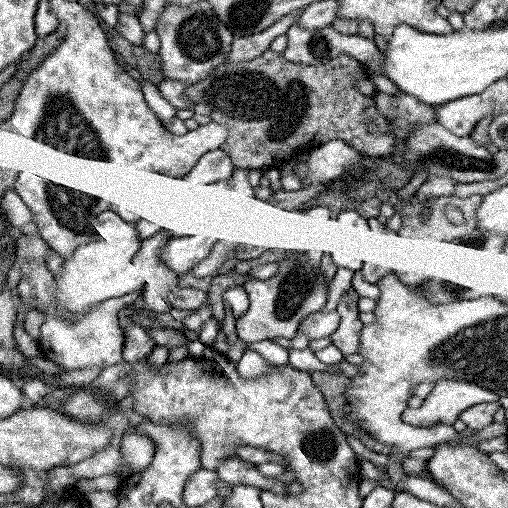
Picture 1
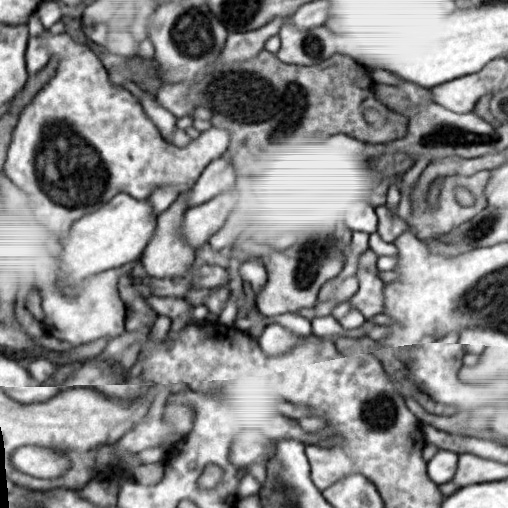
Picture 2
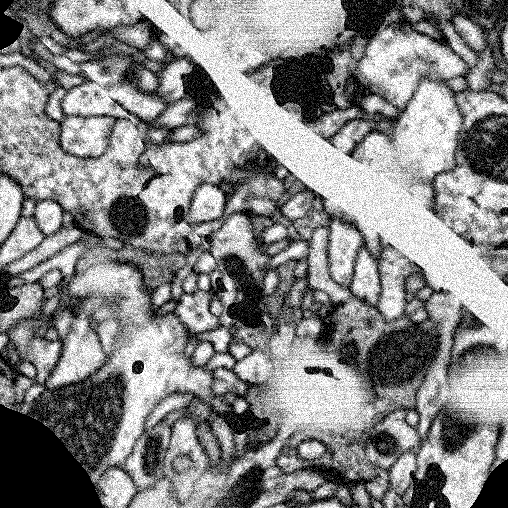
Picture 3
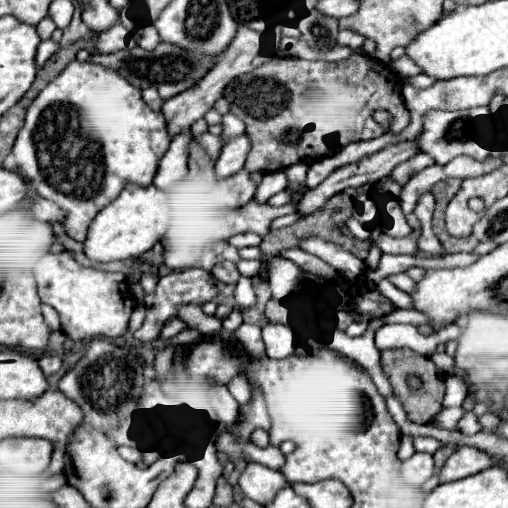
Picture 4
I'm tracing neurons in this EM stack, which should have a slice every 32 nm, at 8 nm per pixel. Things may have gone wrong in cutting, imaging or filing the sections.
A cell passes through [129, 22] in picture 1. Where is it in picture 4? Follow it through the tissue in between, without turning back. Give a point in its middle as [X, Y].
[116, 40]

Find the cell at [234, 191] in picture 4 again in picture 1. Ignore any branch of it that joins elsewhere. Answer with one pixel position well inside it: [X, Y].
[180, 256]

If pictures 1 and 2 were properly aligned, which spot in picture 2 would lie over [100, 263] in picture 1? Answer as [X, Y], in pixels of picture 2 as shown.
[96, 234]

